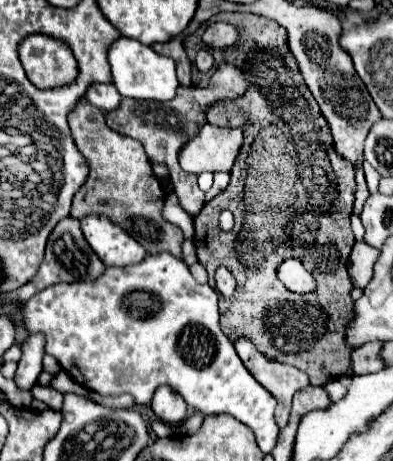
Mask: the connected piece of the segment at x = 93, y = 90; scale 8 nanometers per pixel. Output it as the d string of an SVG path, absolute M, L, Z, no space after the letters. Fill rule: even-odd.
M93 85L87 91L87 101L101 111L115 111L121 105L121 95L113 85Z

